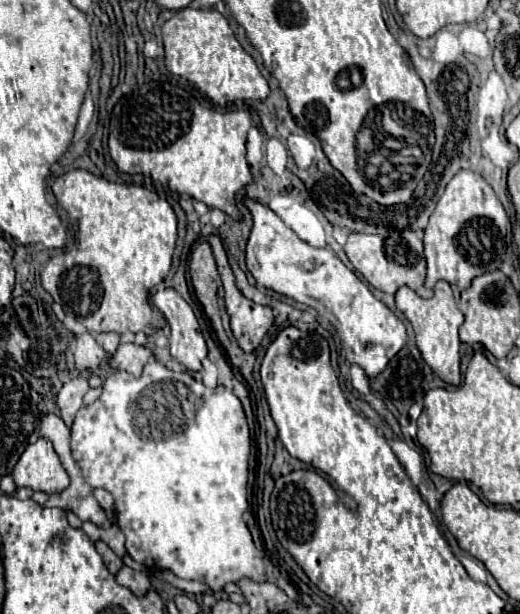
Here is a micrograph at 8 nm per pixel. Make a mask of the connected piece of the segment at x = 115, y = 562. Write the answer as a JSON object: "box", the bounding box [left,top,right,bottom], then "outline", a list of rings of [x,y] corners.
{"box":[96,541,122,575],"outline":[[[102,541],[96,543],[96,551],[102,555],[102,559],[104,559],[108,571],[116,575],[116,573],[120,571],[120,567],[122,567],[122,559],[120,559],[120,557],[118,557],[106,543],[102,543]]]}

